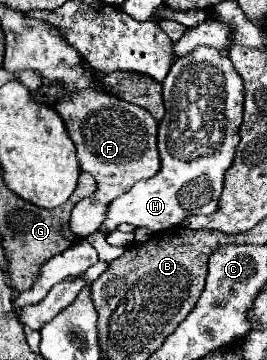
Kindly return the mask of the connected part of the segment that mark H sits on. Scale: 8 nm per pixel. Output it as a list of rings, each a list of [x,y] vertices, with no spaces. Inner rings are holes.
[[[201,45],[199,49],[193,49],[191,53],[187,53],[187,57],[177,57],[169,69],[169,75],[165,77],[163,81],[163,101],[165,101],[165,117],[163,121],[159,123],[159,133],[157,133],[157,149],[159,149],[159,155],[161,155],[161,169],[155,177],[151,179],[145,179],[145,181],[139,181],[135,187],[131,187],[127,193],[123,193],[121,197],[117,197],[111,207],[109,207],[109,213],[107,213],[107,219],[103,221],[101,225],[101,231],[103,233],[111,233],[117,229],[119,223],[131,223],[135,227],[147,227],[149,231],[157,233],[157,231],[163,231],[163,229],[169,229],[169,227],[175,227],[179,225],[185,217],[191,217],[191,215],[211,215],[219,209],[219,195],[223,191],[223,175],[225,171],[231,167],[233,163],[233,155],[235,155],[235,147],[239,143],[239,127],[241,127],[241,121],[243,121],[243,81],[239,77],[239,73],[235,71],[233,63],[229,61],[229,57],[217,49],[211,49],[207,45]]]

